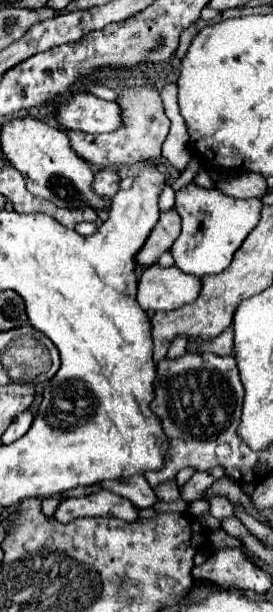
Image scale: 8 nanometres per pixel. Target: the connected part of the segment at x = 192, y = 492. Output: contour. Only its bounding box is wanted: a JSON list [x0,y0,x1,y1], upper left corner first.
[182,473,214,501]

